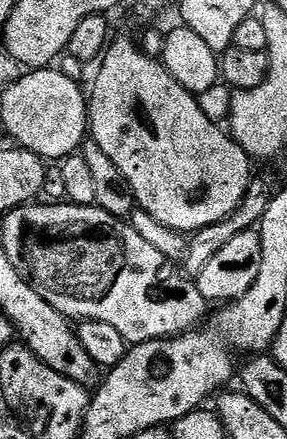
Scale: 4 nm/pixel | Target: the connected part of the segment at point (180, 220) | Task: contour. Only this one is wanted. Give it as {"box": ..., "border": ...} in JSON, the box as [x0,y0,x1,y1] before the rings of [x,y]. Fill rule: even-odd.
{"box":[89,37,253,236],"border":[[[116,37],[114,41],[108,45],[101,61],[98,63],[99,71],[95,74],[95,83],[92,84],[91,90],[89,86],[89,134],[90,137],[104,150],[105,156],[109,156],[109,160],[113,160],[113,164],[117,164],[117,168],[121,168],[121,176],[125,176],[125,180],[129,184],[129,188],[133,192],[138,209],[153,218],[156,222],[164,225],[173,231],[178,231],[184,236],[190,236],[201,228],[209,228],[209,224],[217,224],[221,220],[225,220],[230,214],[241,204],[241,200],[247,195],[247,189],[251,186],[253,171],[253,159],[251,155],[246,154],[240,147],[238,142],[231,137],[226,129],[223,130],[199,107],[200,99],[196,95],[191,94],[181,84],[177,84],[177,80],[173,80],[170,72],[164,68],[162,61],[158,58],[151,58],[144,54],[140,47],[130,42],[127,38]]]}

